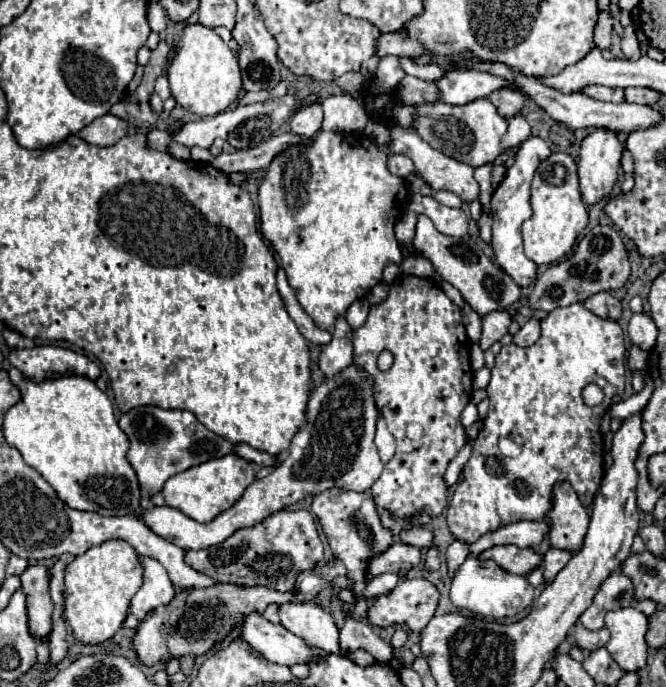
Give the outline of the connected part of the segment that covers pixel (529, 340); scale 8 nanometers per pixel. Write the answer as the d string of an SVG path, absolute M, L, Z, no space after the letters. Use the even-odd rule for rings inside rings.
M530 318L522 328L520 332L514 336L514 344L518 346L532 346L540 336L540 322L536 318Z

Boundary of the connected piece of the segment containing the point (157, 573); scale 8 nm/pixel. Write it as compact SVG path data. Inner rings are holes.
M140 556L140 562L144 566L144 584L132 598L130 612L142 622L158 606L172 602L176 590L168 578L168 572L164 570L164 566L160 566L160 562L144 556Z

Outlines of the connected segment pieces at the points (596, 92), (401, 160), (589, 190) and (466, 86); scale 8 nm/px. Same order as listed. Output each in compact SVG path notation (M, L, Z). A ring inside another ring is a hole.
M584 86L582 94L602 100L602 102L624 102L624 90L622 88L608 88L608 86Z
M390 154L390 158L388 158L388 166L390 166L392 174L402 176L402 178L408 178L408 176L416 174L416 168L414 168L414 164L412 164L412 160L410 160L408 156Z
M596 128L592 134L588 134L580 144L580 162L578 162L578 178L580 178L580 192L586 204L600 202L608 198L612 192L612 186L618 182L620 174L620 158L622 158L624 144L618 138L618 132L608 128Z
M450 70L438 80L438 86L442 92L442 102L462 106L490 96L494 90L506 86L506 80L476 70Z

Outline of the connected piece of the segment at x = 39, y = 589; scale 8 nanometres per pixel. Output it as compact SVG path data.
M30 564L22 576L22 592L28 598L28 624L30 624L30 632L36 638L46 636L52 630L52 600L50 600L50 592L48 592L48 584L50 584L50 576L48 576L48 568L42 564Z

